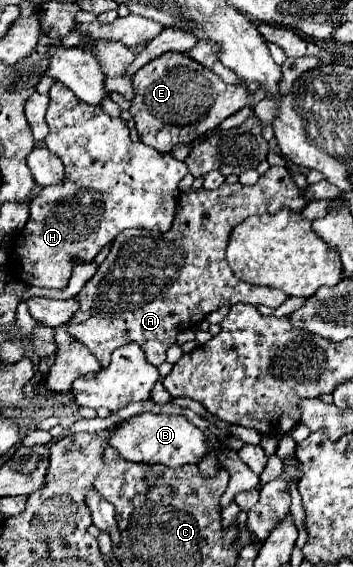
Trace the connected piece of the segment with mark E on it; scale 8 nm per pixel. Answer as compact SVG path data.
M164 52L132 76L134 98L130 114L136 122L140 142L170 152L176 144L194 142L210 134L222 120L244 106L250 106L250 94L240 86L230 86L214 72L188 58L184 52Z

